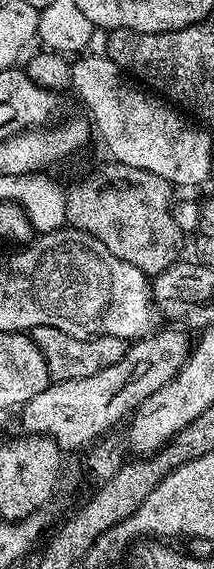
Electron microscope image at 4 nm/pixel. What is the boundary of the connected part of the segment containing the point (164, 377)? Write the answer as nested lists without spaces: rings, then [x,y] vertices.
[[[167,326],[167,329],[158,329],[152,334],[136,339],[125,351],[124,357],[113,365],[101,369],[93,376],[72,378],[71,380],[53,382],[47,389],[32,397],[31,400],[20,407],[19,420],[21,430],[28,434],[44,434],[52,438],[64,451],[79,448],[85,444],[90,445],[95,439],[102,437],[111,426],[115,425],[123,416],[124,418],[145,398],[163,388],[172,380],[186,363],[191,349],[191,338],[185,334],[184,329]]]

